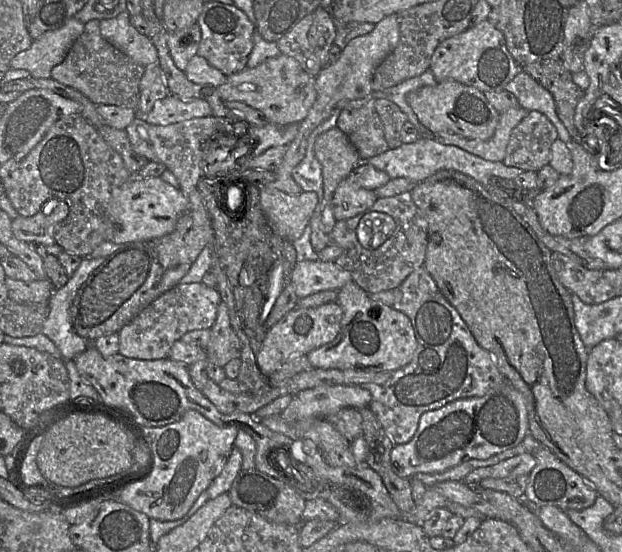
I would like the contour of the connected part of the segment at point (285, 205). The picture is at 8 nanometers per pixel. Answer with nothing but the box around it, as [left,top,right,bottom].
[260,188,317,242]

